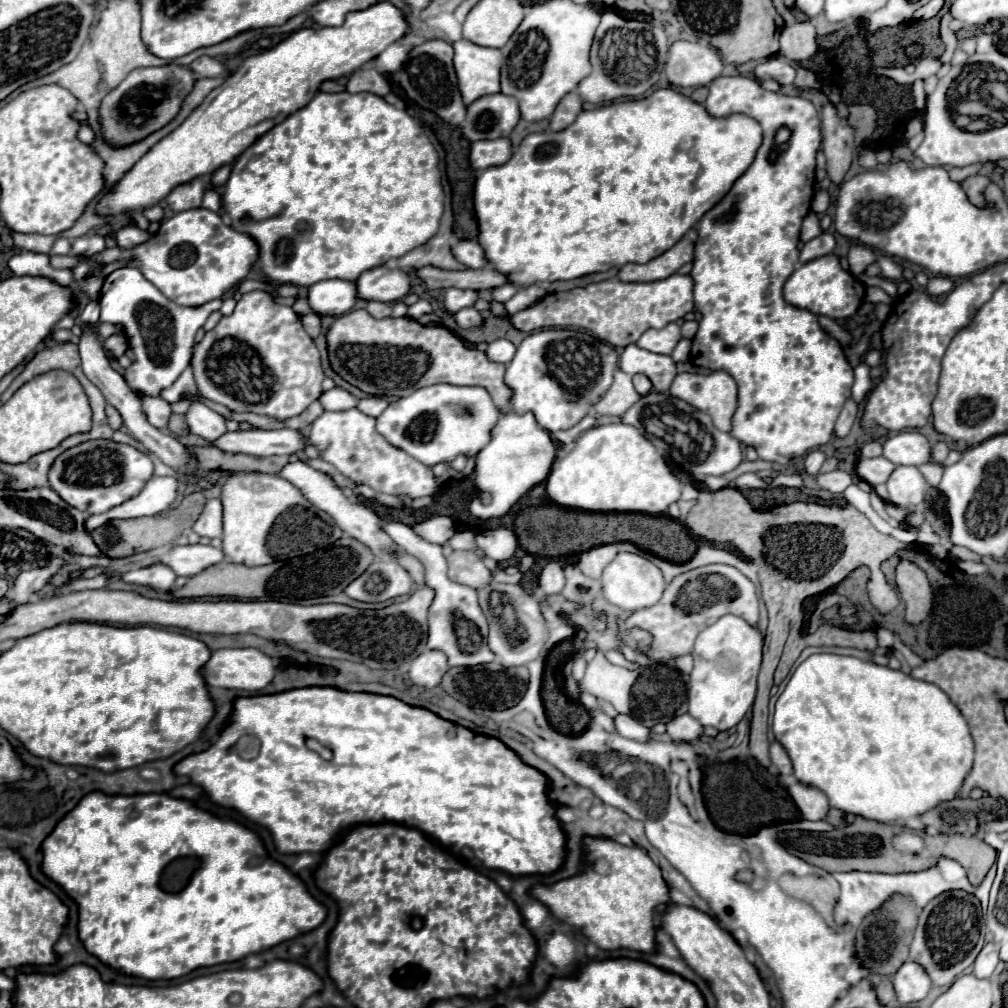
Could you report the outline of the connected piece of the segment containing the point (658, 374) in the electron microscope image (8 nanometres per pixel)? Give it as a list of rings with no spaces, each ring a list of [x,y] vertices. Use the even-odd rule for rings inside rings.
[[[630,344],[620,356],[620,368],[628,374],[646,374],[656,392],[668,392],[674,376],[676,362],[670,356],[660,356]]]

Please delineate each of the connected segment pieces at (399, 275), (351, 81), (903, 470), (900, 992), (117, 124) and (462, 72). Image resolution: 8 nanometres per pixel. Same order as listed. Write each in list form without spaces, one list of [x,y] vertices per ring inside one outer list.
[[[384,266],[366,270],[356,280],[358,298],[378,300],[378,302],[396,302],[410,290],[410,278],[402,270],[390,270]]]
[[[366,66],[366,68],[356,70],[348,78],[346,90],[350,94],[356,94],[356,92],[372,92],[372,94],[378,94],[378,96],[386,96],[390,92],[390,84],[388,84],[388,80],[378,70]]]
[[[898,466],[886,486],[890,502],[896,506],[920,506],[924,502],[926,480],[916,466]]]
[[[906,962],[892,976],[892,984],[894,984],[894,990],[896,990],[896,998],[902,1006],[924,1000],[930,986],[932,986],[932,982],[930,982],[928,974],[924,972],[924,968],[916,962]]]
[[[160,66],[160,68],[138,68],[132,70],[108,96],[100,102],[98,122],[100,136],[112,148],[122,148],[144,140],[152,132],[164,128],[176,118],[182,108],[184,96],[192,90],[196,74],[188,66]]]
[[[458,40],[454,42],[454,52],[458,88],[466,106],[480,96],[500,92],[500,68],[504,64],[500,50]]]

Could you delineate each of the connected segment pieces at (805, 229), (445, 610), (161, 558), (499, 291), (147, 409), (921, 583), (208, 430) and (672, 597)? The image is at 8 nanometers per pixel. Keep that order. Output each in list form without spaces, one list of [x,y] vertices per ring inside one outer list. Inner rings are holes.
[[[810,212],[810,214],[806,216],[806,220],[804,220],[804,224],[802,224],[800,240],[802,240],[802,242],[808,242],[808,240],[812,240],[812,238],[816,238],[816,236],[820,236],[820,234],[822,234],[820,220],[818,220],[818,216],[816,216],[814,212]]]
[[[390,522],[384,526],[384,530],[392,536],[392,540],[404,548],[404,552],[416,556],[424,566],[426,566],[426,586],[434,590],[434,602],[428,610],[428,648],[442,650],[448,656],[450,666],[476,666],[476,664],[486,664],[494,660],[494,654],[490,652],[486,644],[486,634],[488,634],[488,624],[486,618],[478,606],[476,590],[456,584],[448,578],[448,566],[446,558],[442,554],[442,546],[420,540],[412,532],[412,528],[400,524],[400,522]]]
[[[188,544],[188,546],[176,546],[172,550],[164,550],[164,552],[150,552],[148,556],[138,560],[138,566],[150,566],[154,562],[164,562],[178,576],[196,576],[204,568],[210,568],[222,560],[226,560],[226,556],[220,548]]]
[[[508,282],[508,284],[504,284],[504,286],[498,286],[498,288],[492,292],[492,298],[494,298],[496,302],[502,302],[502,304],[504,304],[504,302],[510,300],[516,292],[518,292],[518,288]]]
[[[140,396],[142,404],[144,404],[144,414],[148,416],[148,422],[160,430],[164,430],[168,426],[168,418],[172,414],[172,408],[166,400],[162,400],[160,396]]]
[[[902,560],[896,568],[896,584],[900,598],[906,602],[906,622],[920,624],[932,608],[932,588],[926,574],[914,564]]]
[[[194,400],[186,412],[186,424],[192,434],[202,436],[206,442],[214,442],[226,432],[224,418],[208,408],[202,400]]]
[[[710,564],[676,576],[666,586],[660,602],[644,610],[636,610],[626,618],[626,628],[640,628],[652,634],[652,644],[646,650],[646,658],[658,662],[692,654],[694,640],[700,634],[700,630],[714,624],[724,614],[740,616],[750,626],[756,626],[758,624],[756,586],[740,570],[728,564]]]

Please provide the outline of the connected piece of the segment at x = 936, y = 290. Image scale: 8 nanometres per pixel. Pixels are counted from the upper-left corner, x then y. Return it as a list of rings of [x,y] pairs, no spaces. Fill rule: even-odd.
[[[934,276],[934,278],[930,278],[930,282],[928,282],[928,286],[926,286],[926,290],[928,290],[930,296],[946,294],[946,292],[950,292],[952,288],[954,288],[954,282],[952,282],[950,278],[942,278],[942,276]]]

